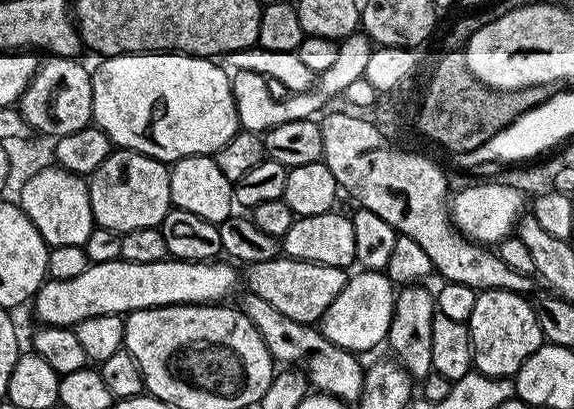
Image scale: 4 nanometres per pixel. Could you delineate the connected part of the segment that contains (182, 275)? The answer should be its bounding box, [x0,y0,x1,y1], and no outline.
[32,258,240,327]

